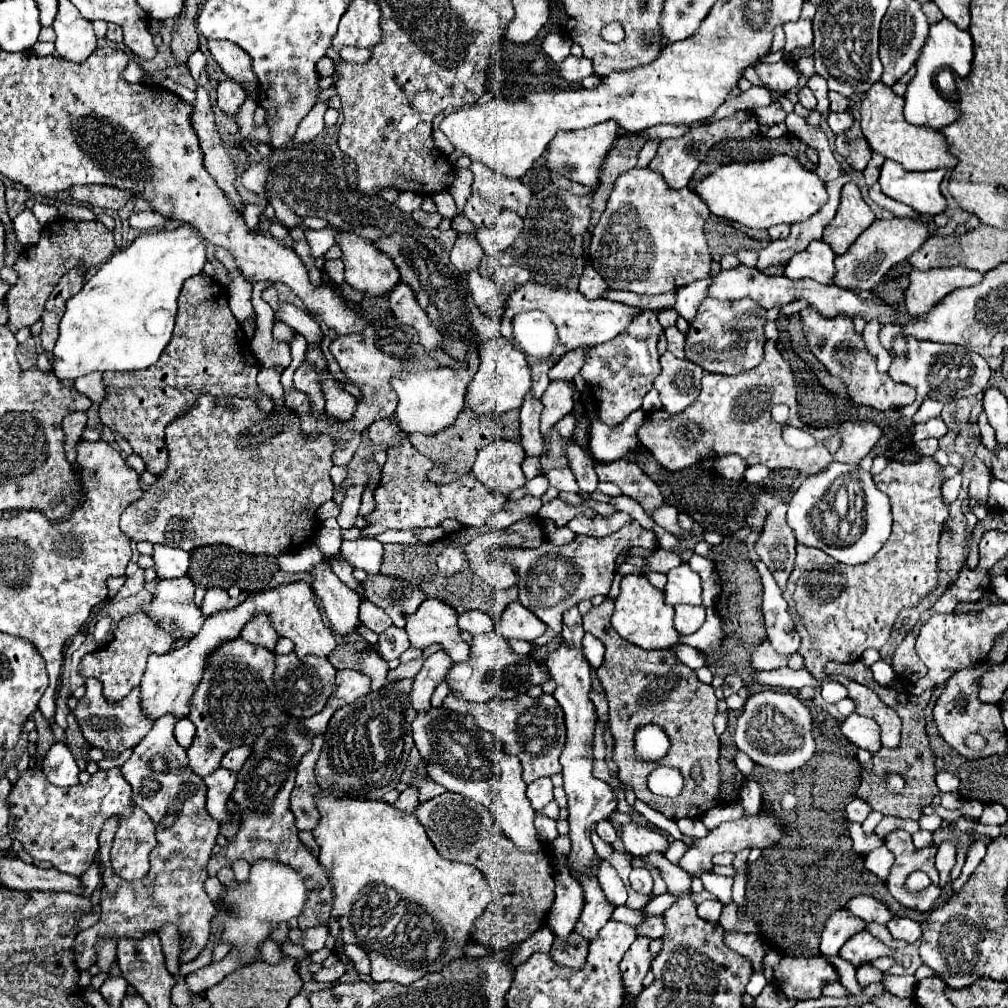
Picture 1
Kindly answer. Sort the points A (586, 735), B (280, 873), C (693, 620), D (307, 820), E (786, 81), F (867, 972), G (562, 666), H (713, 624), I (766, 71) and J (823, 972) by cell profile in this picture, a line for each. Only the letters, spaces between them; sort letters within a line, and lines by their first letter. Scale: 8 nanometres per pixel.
A G
B
C
D
E I
F
H
J

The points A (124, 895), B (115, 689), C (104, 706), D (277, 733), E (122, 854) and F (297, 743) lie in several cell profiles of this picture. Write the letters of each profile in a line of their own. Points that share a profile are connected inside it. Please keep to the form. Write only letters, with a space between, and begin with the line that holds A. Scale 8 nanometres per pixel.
A
B
C
D F
E

